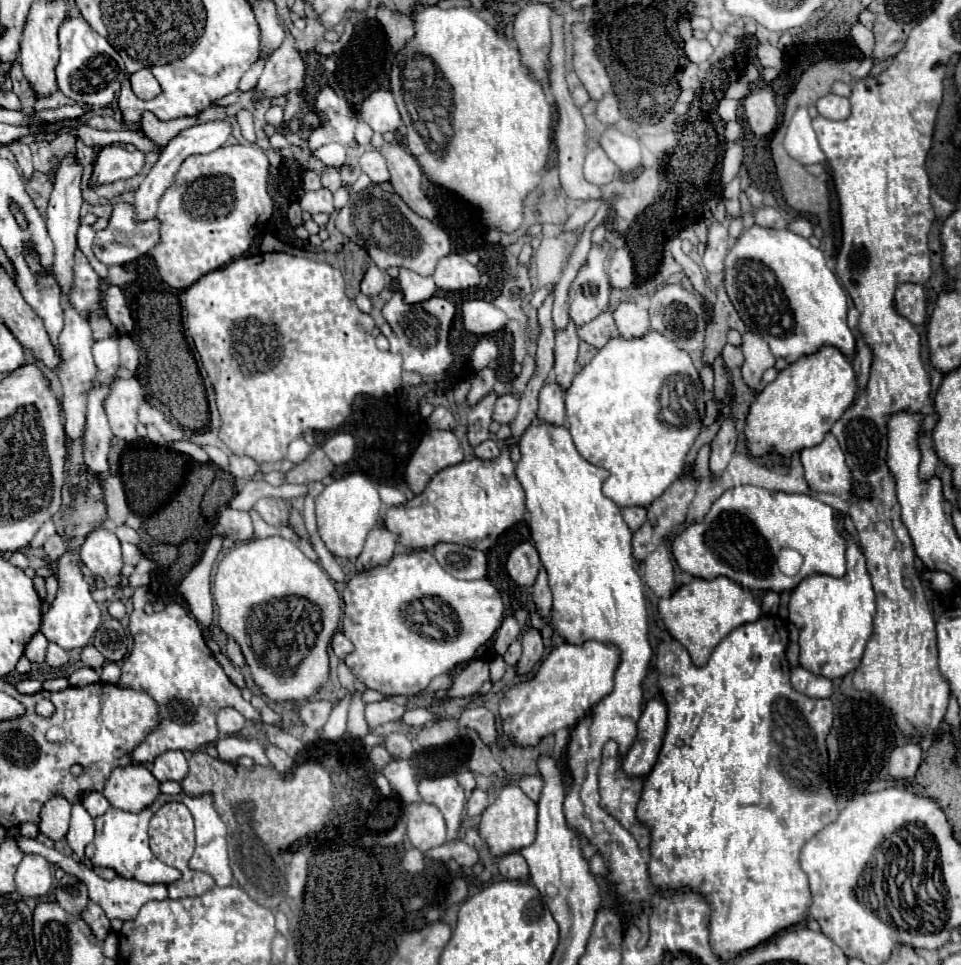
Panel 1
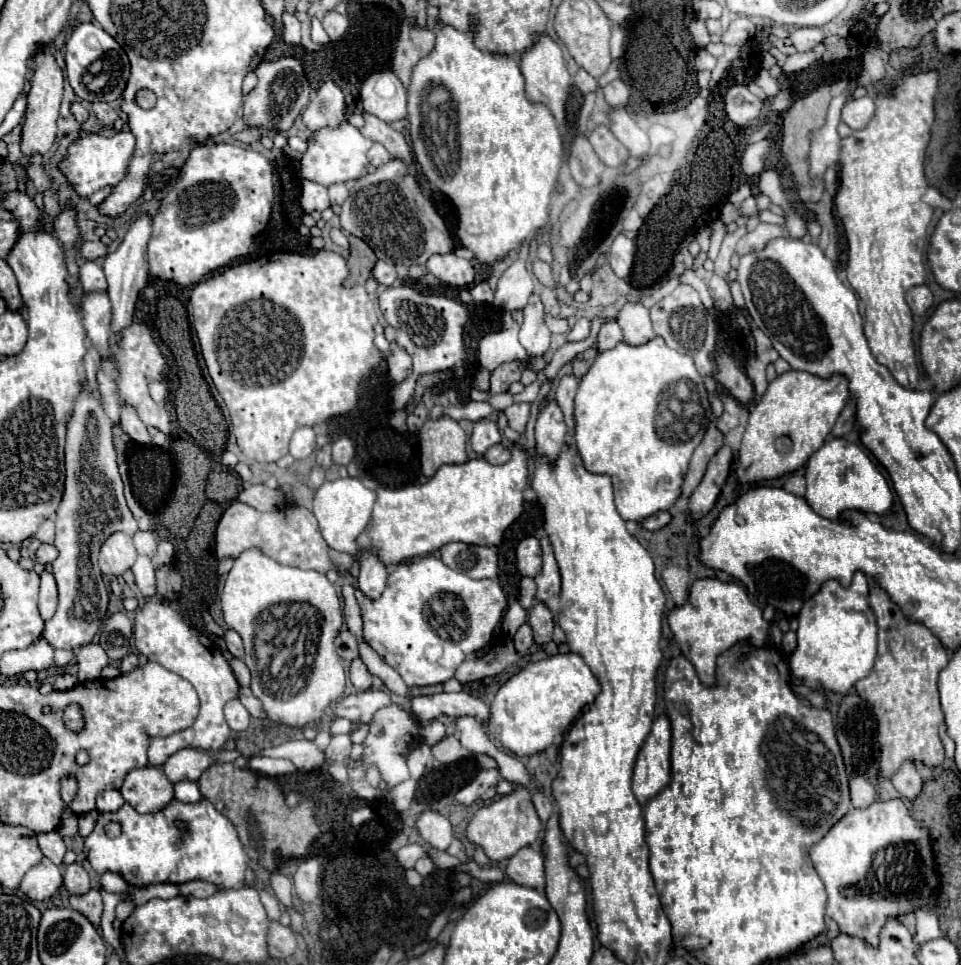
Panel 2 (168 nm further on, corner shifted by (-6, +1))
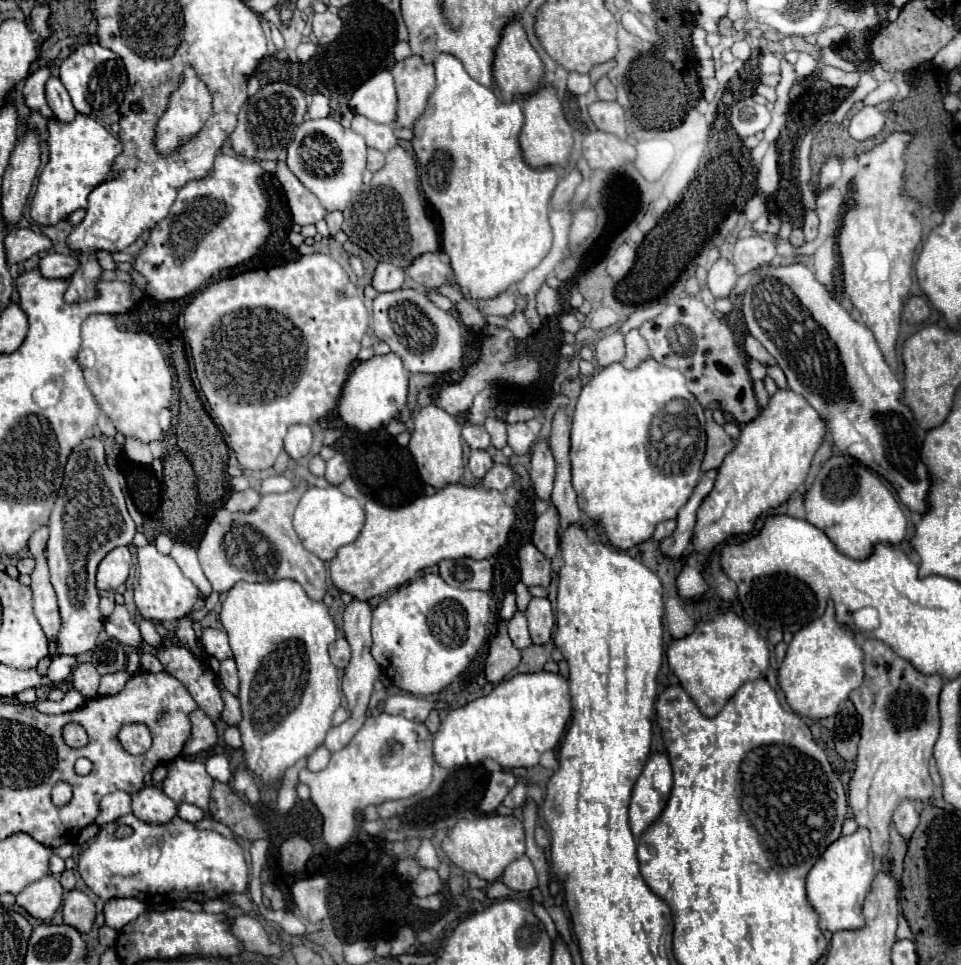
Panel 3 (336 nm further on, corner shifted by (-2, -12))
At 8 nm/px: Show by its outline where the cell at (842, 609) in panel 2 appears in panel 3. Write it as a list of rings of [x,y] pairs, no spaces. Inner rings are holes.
[[[828,602],[826,606],[826,612],[816,618],[814,622],[806,624],[804,628],[800,628],[790,646],[788,646],[788,652],[786,652],[786,658],[782,662],[782,666],[778,668],[778,682],[780,682],[780,688],[784,690],[786,694],[786,700],[790,704],[790,708],[802,716],[810,716],[814,720],[820,720],[820,718],[828,718],[832,714],[838,712],[840,704],[848,700],[850,692],[856,690],[864,680],[864,652],[862,648],[858,646],[856,642],[856,634],[852,632],[852,628],[840,624],[836,620],[836,614],[834,614],[834,604]]]

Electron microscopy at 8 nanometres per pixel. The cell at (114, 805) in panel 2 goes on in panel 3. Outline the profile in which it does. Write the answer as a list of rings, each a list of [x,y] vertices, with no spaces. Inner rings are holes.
[[[112,792],[108,796],[104,796],[104,800],[100,802],[100,814],[96,818],[98,826],[110,824],[114,820],[118,820],[120,816],[130,814],[130,794],[126,792]]]

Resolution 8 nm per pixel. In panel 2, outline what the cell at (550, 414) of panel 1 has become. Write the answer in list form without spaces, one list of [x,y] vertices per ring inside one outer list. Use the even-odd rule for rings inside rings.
[[[550,401],[544,405],[536,421],[536,455],[550,459],[550,467],[552,467],[564,443],[566,443],[564,417],[556,401]]]

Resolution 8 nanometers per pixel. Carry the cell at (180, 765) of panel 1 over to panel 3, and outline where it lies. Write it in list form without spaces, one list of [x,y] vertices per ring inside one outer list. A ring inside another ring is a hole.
[[[178,756],[168,764],[168,776],[162,782],[162,790],[174,802],[190,802],[208,810],[208,798],[212,788],[212,776],[206,772],[204,762],[184,760]]]

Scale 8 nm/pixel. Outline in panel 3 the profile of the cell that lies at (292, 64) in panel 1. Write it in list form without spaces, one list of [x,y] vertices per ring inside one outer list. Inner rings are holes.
[[[270,82],[260,88],[238,114],[238,126],[230,136],[236,154],[254,160],[278,160],[278,154],[288,146],[296,126],[304,120],[306,100],[304,92],[286,82]]]

